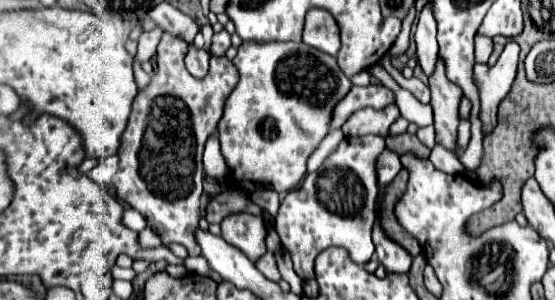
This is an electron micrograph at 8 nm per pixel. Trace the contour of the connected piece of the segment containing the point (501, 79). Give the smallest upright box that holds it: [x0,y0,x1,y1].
[474,41,520,135]

